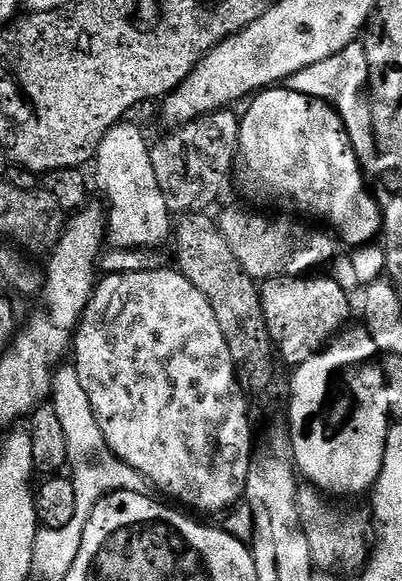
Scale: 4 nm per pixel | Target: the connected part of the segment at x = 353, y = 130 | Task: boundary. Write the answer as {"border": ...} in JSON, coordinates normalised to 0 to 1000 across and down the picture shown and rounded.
{"border":[[[876,71],[871,79],[821,100],[786,107],[779,114],[746,119],[714,131],[706,148],[736,160],[761,162],[811,174],[851,203],[856,227],[866,234],[898,289],[930,296],[938,289],[938,244],[928,231],[928,196],[923,177],[913,172],[910,153],[918,131],[918,108],[903,71]]]}

